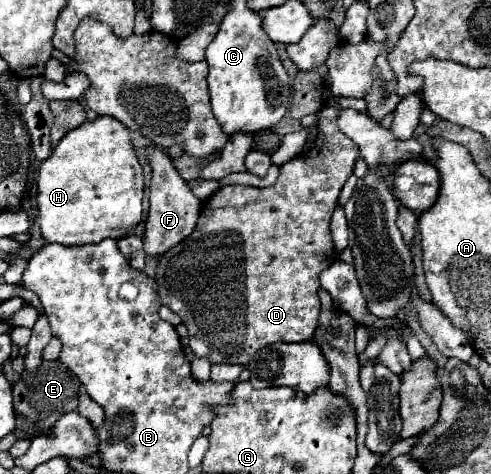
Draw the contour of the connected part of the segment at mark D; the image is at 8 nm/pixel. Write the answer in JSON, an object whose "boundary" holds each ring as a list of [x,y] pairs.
{"boundary":[[[324,106],[320,112],[320,124],[318,124],[318,140],[314,144],[312,150],[292,158],[290,162],[280,166],[280,176],[278,180],[270,186],[270,188],[250,188],[250,186],[222,186],[220,190],[216,190],[202,206],[200,218],[196,222],[194,232],[182,240],[180,244],[176,244],[174,248],[170,248],[166,254],[162,254],[158,258],[158,266],[156,266],[156,292],[160,296],[160,302],[168,308],[172,308],[172,312],[176,312],[182,318],[182,324],[188,328],[188,346],[190,350],[198,356],[198,358],[208,358],[210,364],[248,364],[252,360],[252,356],[262,350],[268,344],[274,342],[306,342],[314,336],[314,330],[318,326],[318,314],[320,314],[320,300],[318,300],[318,276],[322,270],[326,270],[328,266],[334,264],[336,260],[336,252],[334,252],[334,242],[330,236],[330,216],[336,208],[336,200],[340,196],[340,190],[346,182],[346,178],[352,174],[354,170],[354,162],[358,158],[358,148],[356,144],[344,136],[336,124],[336,112],[340,112],[340,108],[330,108]]]}

